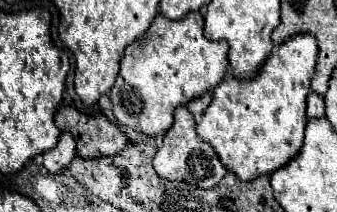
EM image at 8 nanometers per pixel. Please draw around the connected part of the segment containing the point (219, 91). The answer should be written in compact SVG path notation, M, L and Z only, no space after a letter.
M307 33L293 35L285 43L273 49L273 53L263 63L263 69L259 71L257 77L247 81L227 77L213 91L213 101L205 109L201 121L197 123L197 135L215 149L221 163L229 171L233 171L239 177L239 181L253 181L259 175L269 175L271 171L285 167L301 151L303 131L307 123L305 97L309 93L309 81L315 71L317 51L319 49L313 35L307 35Z

